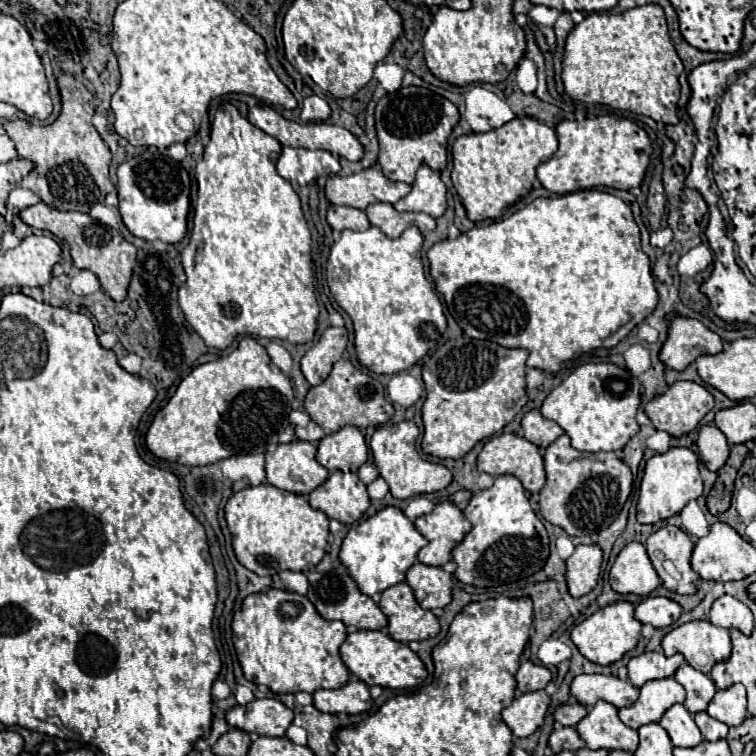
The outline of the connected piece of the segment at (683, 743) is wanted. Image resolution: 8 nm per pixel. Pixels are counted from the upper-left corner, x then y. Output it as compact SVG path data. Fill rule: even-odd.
M682 703L672 705L662 715L660 725L668 731L672 743L678 747L694 747L702 741L702 733L698 733L698 725L694 725L694 717Z

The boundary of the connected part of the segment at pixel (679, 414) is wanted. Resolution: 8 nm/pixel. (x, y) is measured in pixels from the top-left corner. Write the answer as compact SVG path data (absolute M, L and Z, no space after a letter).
M676 381L646 405L654 427L674 437L696 429L700 419L714 407L712 393L694 381Z

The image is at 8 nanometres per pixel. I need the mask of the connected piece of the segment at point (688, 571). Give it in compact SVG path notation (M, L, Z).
M664 525L648 537L648 557L666 589L680 595L696 593L700 577L690 567L692 549L690 535L676 525Z

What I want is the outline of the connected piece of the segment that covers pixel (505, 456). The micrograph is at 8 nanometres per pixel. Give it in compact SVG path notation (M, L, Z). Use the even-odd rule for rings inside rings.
M496 435L496 437L490 437L480 455L478 455L478 471L482 473L488 473L492 477L498 477L498 475L514 475L520 479L520 483L524 485L524 489L528 493L538 493L542 487L544 487L544 481L546 481L546 473L544 473L544 459L540 455L540 449L530 443L528 439L520 439L516 435Z

